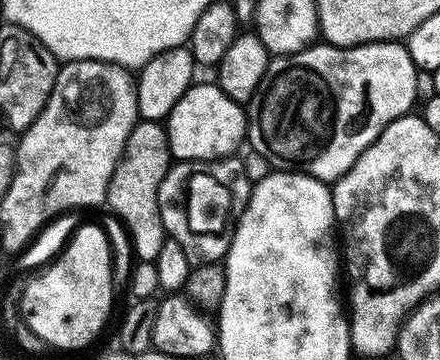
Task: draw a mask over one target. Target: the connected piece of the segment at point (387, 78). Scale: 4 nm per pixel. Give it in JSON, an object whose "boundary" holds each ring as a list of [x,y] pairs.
{"boundary":[[[398,41],[393,42],[367,42],[363,46],[328,46],[326,44],[312,44],[305,50],[299,50],[296,54],[286,56],[272,57],[271,65],[265,72],[265,76],[261,80],[261,84],[257,88],[257,92],[251,97],[249,109],[246,111],[247,116],[247,132],[246,141],[251,142],[250,149],[254,153],[265,156],[267,159],[274,159],[274,154],[279,158],[284,158],[287,162],[296,162],[300,171],[306,172],[311,177],[316,178],[318,182],[334,183],[335,179],[342,176],[345,171],[351,167],[357,160],[357,156],[361,156],[361,152],[365,152],[365,148],[369,148],[369,144],[373,144],[373,140],[377,140],[379,135],[389,123],[398,118],[402,118],[404,114],[412,113],[415,102],[415,93],[419,90],[419,78],[417,68],[413,64],[413,60],[409,56],[406,45],[400,44]]]}

